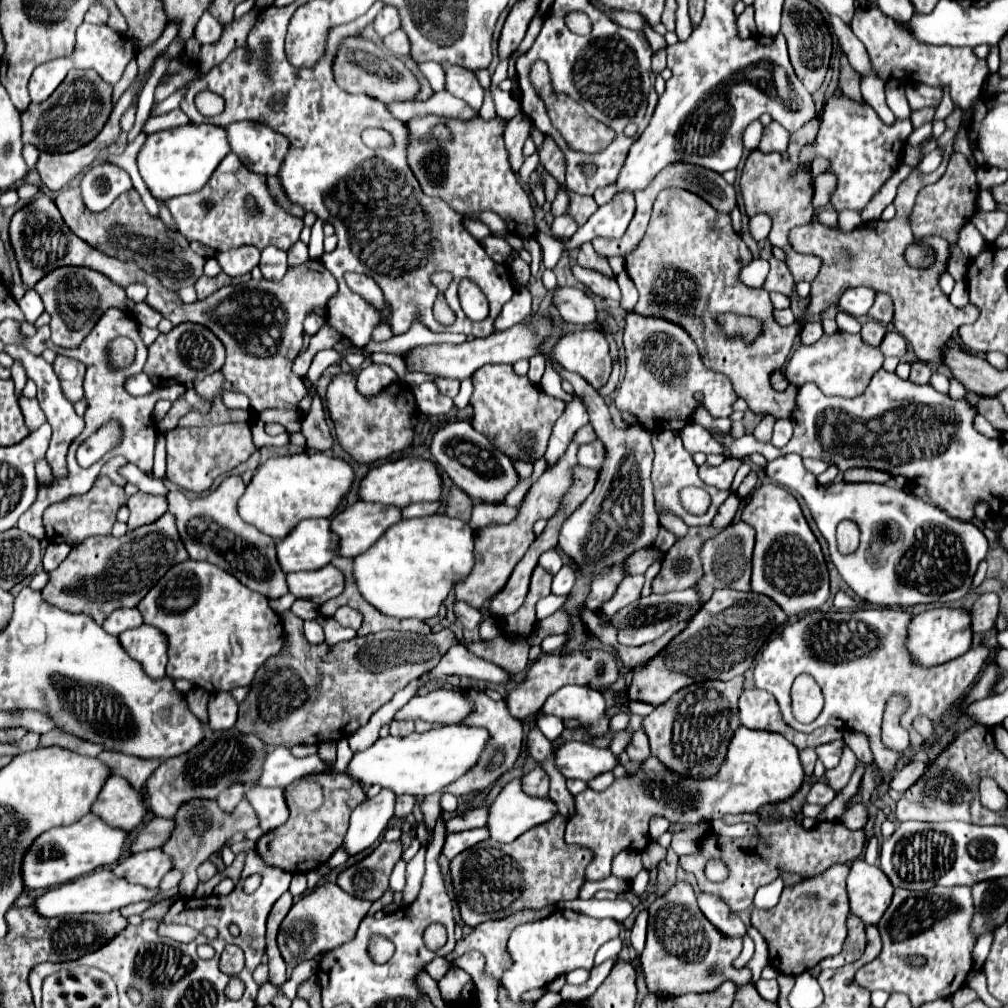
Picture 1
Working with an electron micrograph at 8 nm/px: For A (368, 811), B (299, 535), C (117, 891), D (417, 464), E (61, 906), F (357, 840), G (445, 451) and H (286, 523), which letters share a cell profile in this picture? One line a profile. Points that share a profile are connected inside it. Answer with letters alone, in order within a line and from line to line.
A F
B
C E
D
G
H

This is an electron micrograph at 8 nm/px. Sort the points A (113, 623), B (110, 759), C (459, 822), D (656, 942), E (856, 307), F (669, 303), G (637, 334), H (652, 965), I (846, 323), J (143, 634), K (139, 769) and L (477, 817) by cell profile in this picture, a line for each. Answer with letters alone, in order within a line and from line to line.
A
B K
C L
D H
E
F
G
I
J

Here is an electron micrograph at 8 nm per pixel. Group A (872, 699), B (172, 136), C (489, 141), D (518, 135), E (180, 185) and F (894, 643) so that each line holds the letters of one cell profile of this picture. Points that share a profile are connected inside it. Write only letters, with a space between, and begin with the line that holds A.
A F
B E
C
D

